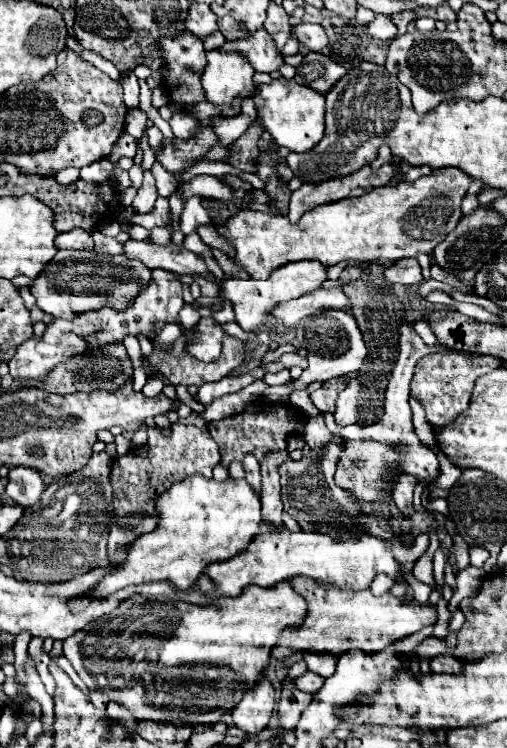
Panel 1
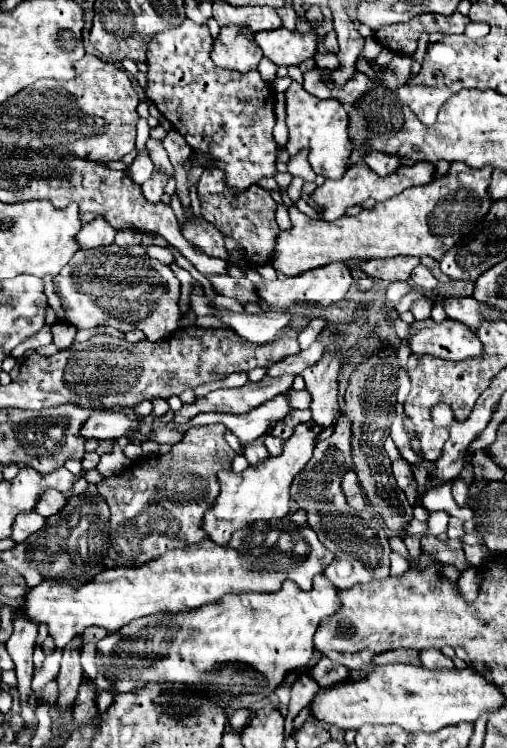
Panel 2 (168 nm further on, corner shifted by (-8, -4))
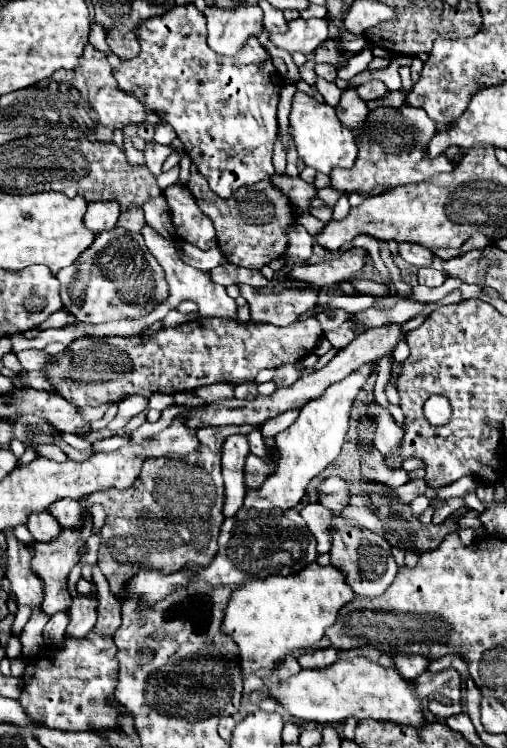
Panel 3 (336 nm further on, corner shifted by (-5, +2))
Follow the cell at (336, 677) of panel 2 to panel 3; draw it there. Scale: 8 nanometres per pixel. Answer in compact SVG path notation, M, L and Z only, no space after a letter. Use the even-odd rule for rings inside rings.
M323 648L315 654L309 654L309 656L303 656L299 658L301 666L309 666L309 668L321 668L321 666L329 666L337 660L337 650L335 648Z

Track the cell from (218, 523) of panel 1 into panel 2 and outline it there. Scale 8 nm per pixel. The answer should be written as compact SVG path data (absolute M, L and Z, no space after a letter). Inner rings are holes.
M316 422L300 424L296 426L294 434L284 442L284 450L280 456L268 456L264 462L248 466L240 474L234 474L232 470L220 472L218 482L222 492L216 504L204 514L204 530L208 532L210 540L216 540L216 544L228 544L232 532L238 528L248 528L258 520L284 518L288 514L292 480L300 470L304 470L304 466L312 458L316 438L320 436L322 430L324 428L320 428Z

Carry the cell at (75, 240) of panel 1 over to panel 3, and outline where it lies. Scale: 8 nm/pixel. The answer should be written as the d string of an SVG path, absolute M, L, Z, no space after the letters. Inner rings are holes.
M93 202L87 206L83 224L93 234L101 234L105 230L113 230L117 224L117 218L119 218L117 202Z

